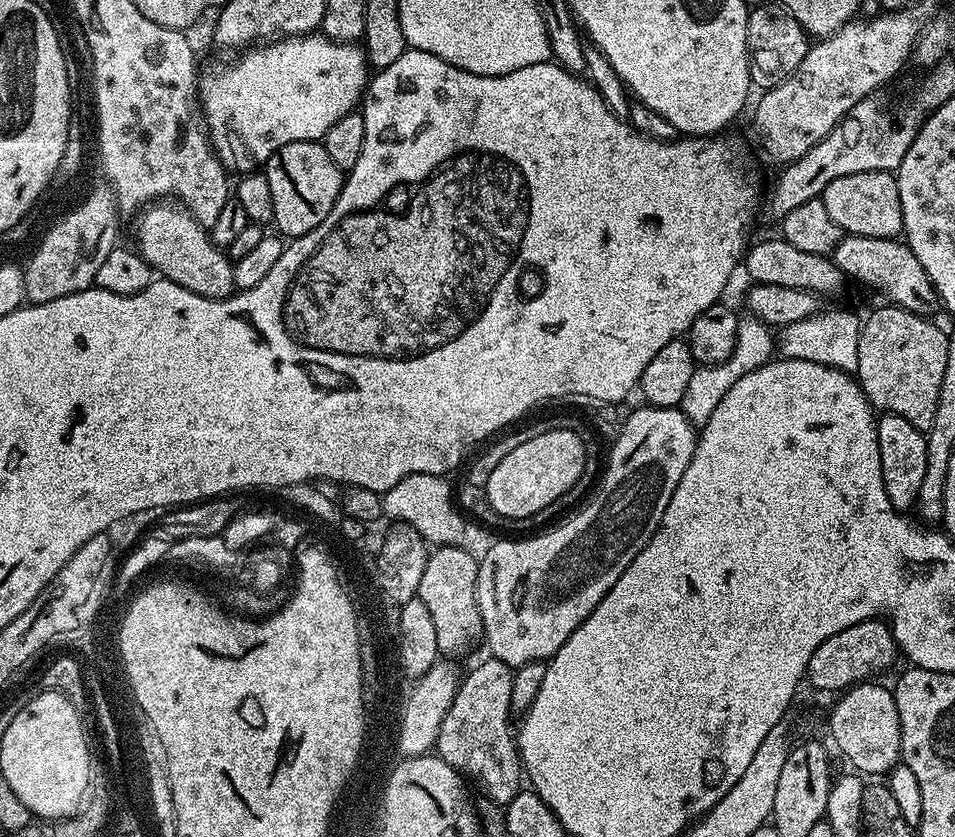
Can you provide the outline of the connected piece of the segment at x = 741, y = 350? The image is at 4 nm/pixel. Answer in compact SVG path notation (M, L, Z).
M752 318L748 320L737 330L736 336L734 332L732 351L728 353L727 357L716 362L713 368L697 367L692 373L690 382L686 382L686 390L680 395L678 408L683 412L689 425L702 426L708 421L710 414L726 394L726 390L730 390L730 386L734 386L734 382L738 382L738 378L750 374L750 370L760 368L773 359L774 340L771 334L770 336L768 334L769 325L761 324Z

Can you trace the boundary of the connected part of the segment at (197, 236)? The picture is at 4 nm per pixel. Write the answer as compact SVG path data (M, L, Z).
M149 207L143 213L145 216L136 228L136 236L140 239L138 251L144 257L144 261L163 279L174 282L207 300L224 300L233 295L233 265L221 249L210 243L209 233L185 215L179 207L156 207Z

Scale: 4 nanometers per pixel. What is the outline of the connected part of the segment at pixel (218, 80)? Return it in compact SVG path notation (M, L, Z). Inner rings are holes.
M301 34L280 38L275 42L265 44L268 44L265 48L260 48L257 52L248 52L241 60L234 61L225 72L210 73L204 82L202 80L198 88L198 104L199 107L200 104L204 107L204 120L208 123L208 128L206 126L207 139L210 141L210 147L216 159L220 161L229 173L255 173L257 169L268 163L268 159L270 159L278 149L286 146L290 142L306 142L307 140L323 141L326 130L330 130L330 126L334 126L334 122L338 122L338 118L342 118L347 112L353 111L353 109L361 103L370 79L370 65L365 53L361 51L355 43L337 43L335 40L328 39L327 36L323 34Z

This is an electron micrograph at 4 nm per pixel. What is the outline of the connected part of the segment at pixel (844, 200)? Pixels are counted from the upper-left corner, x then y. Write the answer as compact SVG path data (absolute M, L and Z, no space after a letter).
M859 172L834 178L820 197L826 214L848 236L865 236L871 240L891 240L903 233L902 212L896 178L890 172Z

